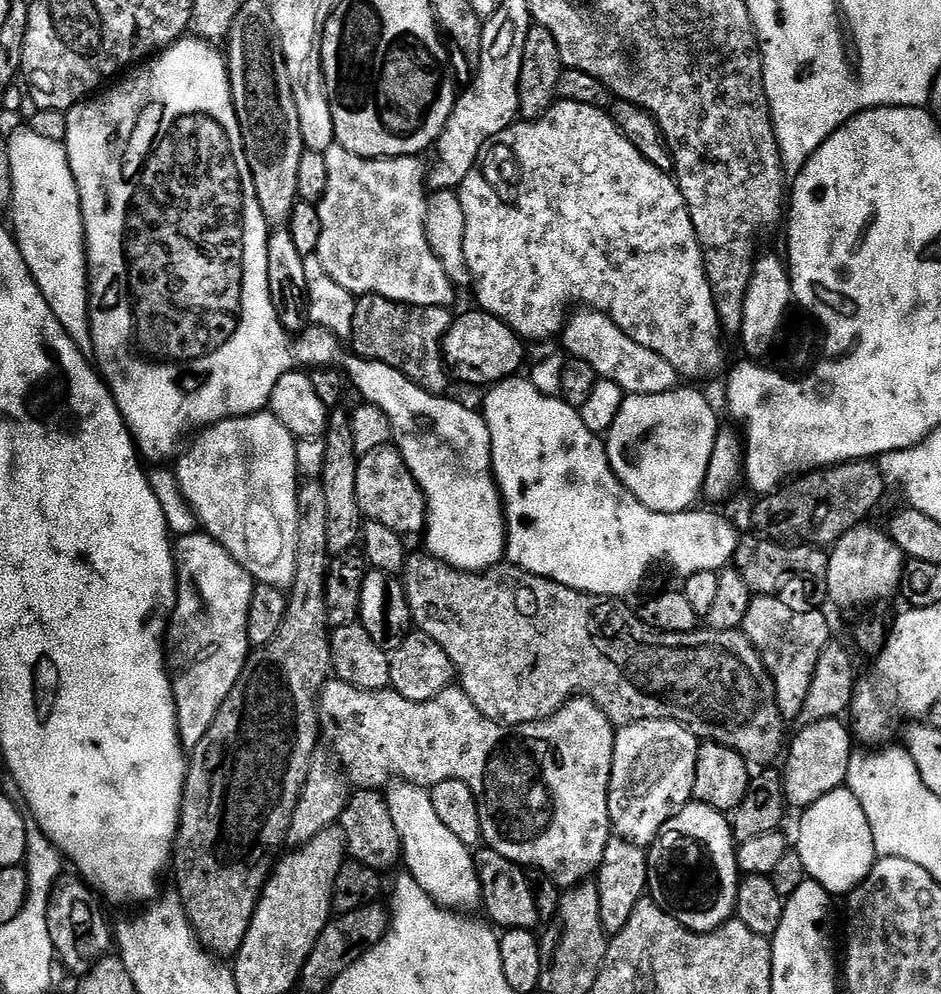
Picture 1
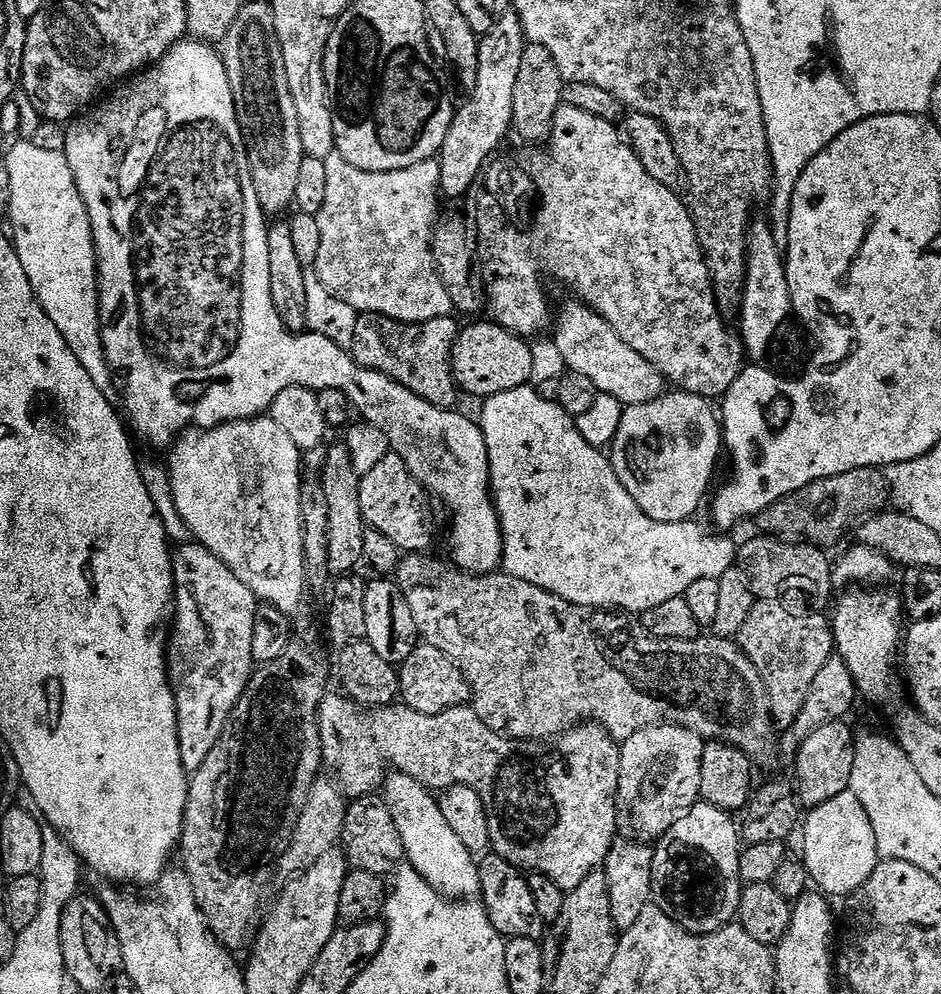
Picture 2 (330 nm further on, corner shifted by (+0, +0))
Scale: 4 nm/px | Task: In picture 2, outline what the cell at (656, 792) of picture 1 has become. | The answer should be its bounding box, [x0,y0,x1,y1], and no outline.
[616,728,705,842]

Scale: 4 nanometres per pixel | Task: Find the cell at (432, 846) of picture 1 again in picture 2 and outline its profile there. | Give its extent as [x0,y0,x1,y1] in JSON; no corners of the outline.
[382,771,480,898]

